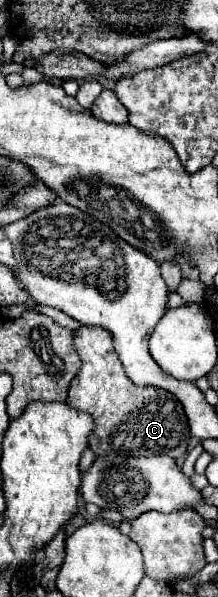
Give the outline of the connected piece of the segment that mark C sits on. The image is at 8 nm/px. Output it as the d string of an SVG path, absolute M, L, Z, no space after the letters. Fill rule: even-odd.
M76 329L74 349L82 359L82 367L70 383L66 403L92 415L94 431L90 435L90 447L96 455L166 453L172 459L178 459L186 453L190 431L182 405L170 393L156 387L138 387L126 377L106 329ZM122 423L126 423L126 429L118 429Z

